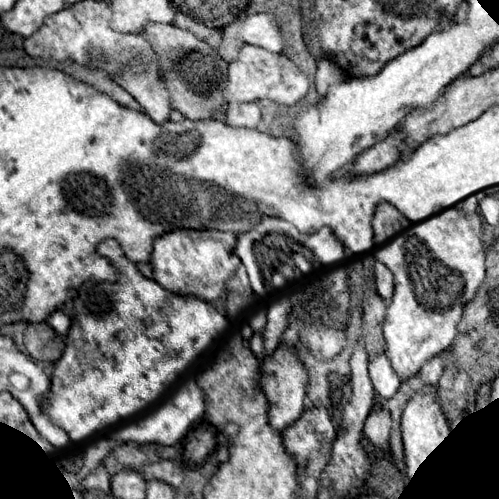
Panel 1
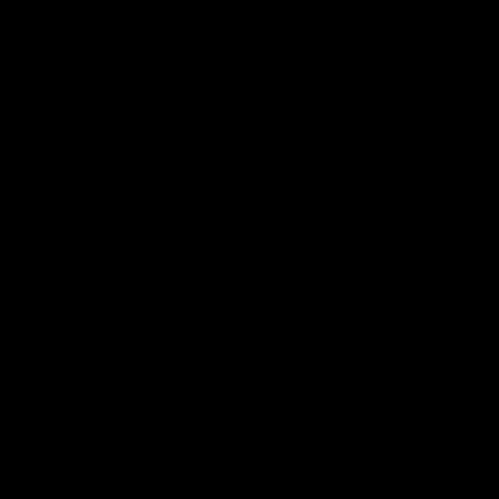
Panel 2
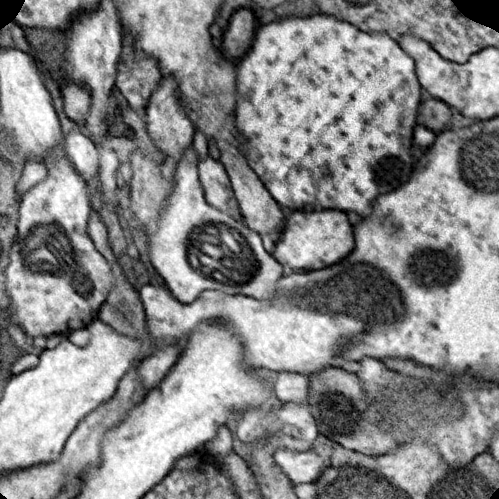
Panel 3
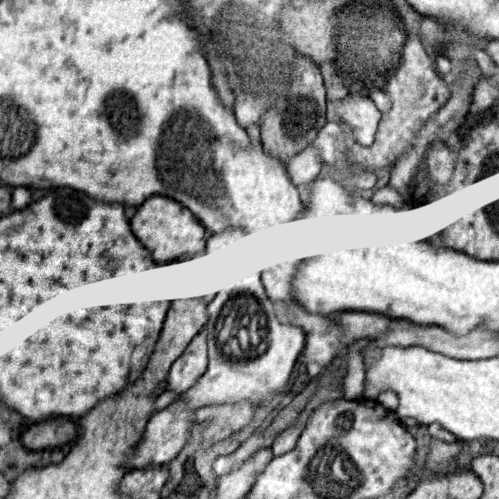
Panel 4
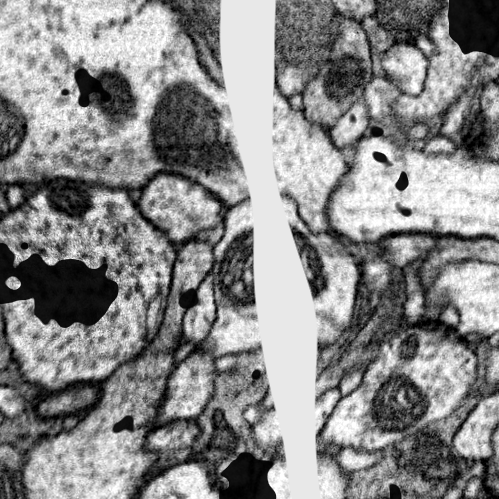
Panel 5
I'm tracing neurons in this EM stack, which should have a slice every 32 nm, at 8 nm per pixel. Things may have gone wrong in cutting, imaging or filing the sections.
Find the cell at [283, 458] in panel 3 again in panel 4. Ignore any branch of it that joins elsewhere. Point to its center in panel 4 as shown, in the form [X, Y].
[357, 111]

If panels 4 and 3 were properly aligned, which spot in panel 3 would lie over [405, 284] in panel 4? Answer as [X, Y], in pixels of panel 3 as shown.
[170, 415]

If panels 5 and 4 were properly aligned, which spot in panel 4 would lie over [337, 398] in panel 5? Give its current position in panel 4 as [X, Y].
[270, 457]

